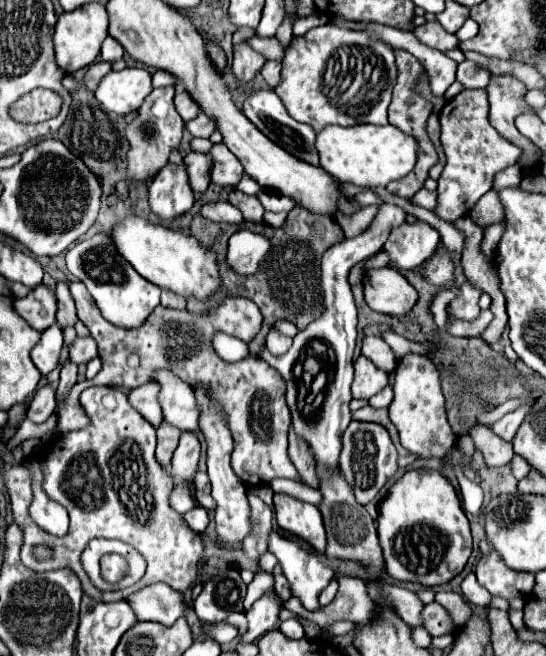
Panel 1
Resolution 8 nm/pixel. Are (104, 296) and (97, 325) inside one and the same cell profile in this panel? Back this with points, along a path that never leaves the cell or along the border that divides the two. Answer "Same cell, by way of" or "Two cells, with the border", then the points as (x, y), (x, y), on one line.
Two cells, with the border (81, 282), (88, 288), (89, 294), (92, 295), (93, 302), (96, 302), (98, 309), (100, 309), (102, 317), (110, 323), (125, 329)

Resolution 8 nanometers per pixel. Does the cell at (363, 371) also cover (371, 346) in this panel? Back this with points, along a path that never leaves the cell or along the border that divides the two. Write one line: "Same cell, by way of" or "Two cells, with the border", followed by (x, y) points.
Two cells, with the border (361, 354), (368, 357), (376, 367), (387, 371), (389, 374)

